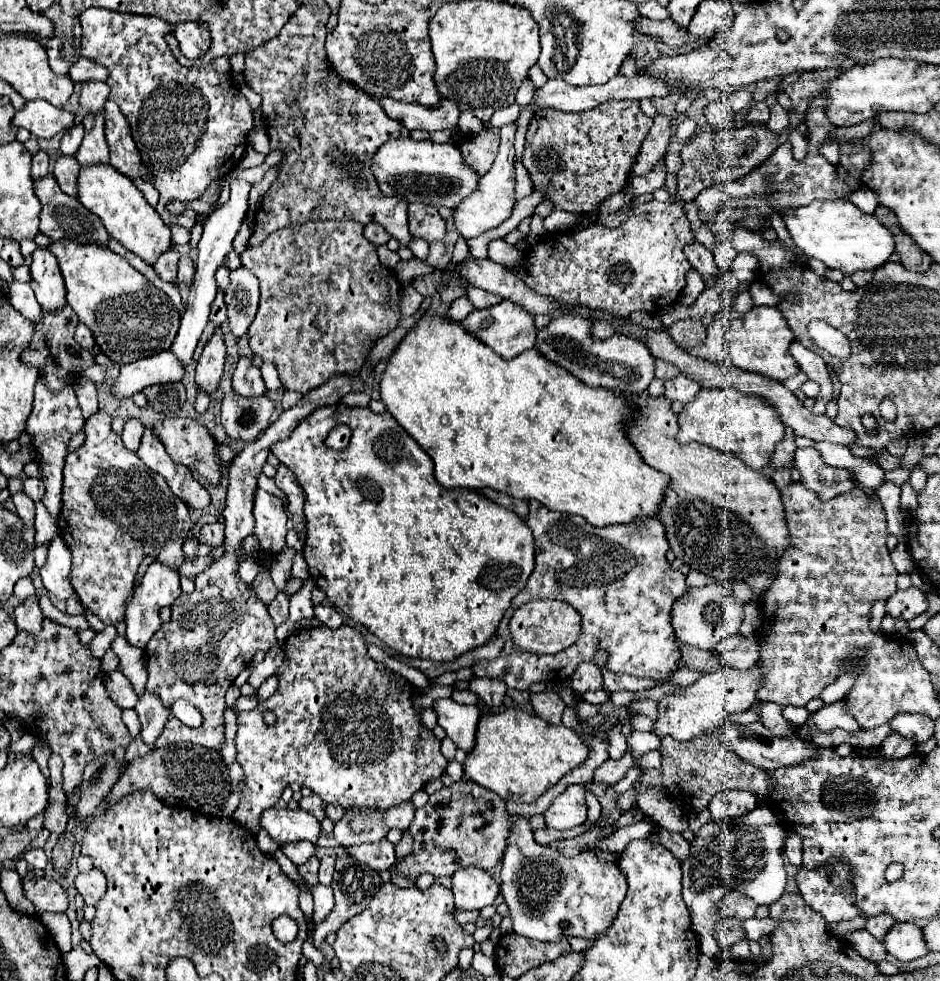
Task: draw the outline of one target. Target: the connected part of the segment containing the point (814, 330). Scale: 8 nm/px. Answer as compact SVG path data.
M811 321L809 323L809 333L811 333L811 339L819 345L819 347L823 347L823 349L827 349L831 355L835 355L835 357L847 357L849 355L849 351L851 351L851 345L849 345L849 339L841 333L841 331L837 331L837 329L833 329L831 325L827 325L825 321Z

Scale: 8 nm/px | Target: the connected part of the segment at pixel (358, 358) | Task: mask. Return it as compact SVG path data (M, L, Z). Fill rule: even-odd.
M309 221L309 223L301 223L301 225L289 225L283 227L275 233L271 233L259 247L247 247L241 253L241 263L253 271L253 275L261 281L261 301L259 301L259 311L255 321L249 327L249 345L251 351L255 355L259 355L263 361L271 361L279 373L279 381L281 387L285 391L301 391L303 395L309 393L311 389L321 387L331 375L335 373L353 373L357 369L361 369L361 365L367 359L367 353L371 351L371 347L375 345L375 341L383 335L387 335L389 331L393 331L399 325L401 313L399 313L399 281L393 277L393 271L385 269L379 259L377 259L377 249L373 243L369 243L363 237L363 225L357 221ZM285 295L297 295L297 307L301 307L301 311L293 311L293 303L289 303L289 299L285 299Z

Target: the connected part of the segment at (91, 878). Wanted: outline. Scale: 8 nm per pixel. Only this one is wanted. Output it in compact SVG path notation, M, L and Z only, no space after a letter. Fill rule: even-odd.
M99 869L89 873L79 873L75 879L75 887L85 899L85 905L95 905L105 895L105 875Z

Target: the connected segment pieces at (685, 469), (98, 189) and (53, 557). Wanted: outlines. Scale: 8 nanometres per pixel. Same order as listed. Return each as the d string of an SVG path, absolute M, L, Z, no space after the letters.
M631 395L631 399L637 407L641 407L639 419L629 427L631 443L637 447L647 465L671 477L671 485L659 513L659 521L667 529L671 551L693 571L701 571L721 585L731 587L735 581L749 585L753 591L751 601L757 603L765 589L769 589L769 583L777 577L777 563L783 551L791 547L783 503L777 487L765 473L745 467L745 463L741 463L741 459L737 459L733 453L717 451L701 443L677 443L677 415L673 413L669 399L643 399L639 395Z
M111 165L83 167L77 179L77 189L79 201L101 219L107 233L125 249L139 255L147 265L153 265L161 253L171 249L171 229L165 227L159 213L143 199L133 181Z
M55 537L49 547L49 559L41 569L43 585L51 595L67 601L75 593L69 575L71 575L71 551L61 537Z

